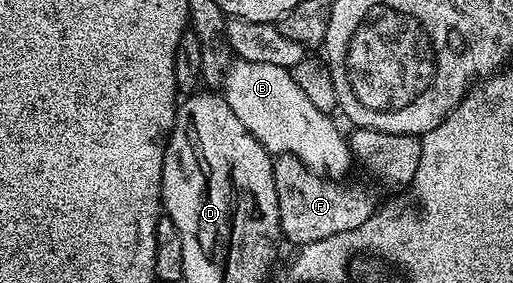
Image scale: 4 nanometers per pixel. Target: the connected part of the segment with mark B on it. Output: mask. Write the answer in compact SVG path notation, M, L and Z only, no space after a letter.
M234 60L225 73L223 96L226 105L235 111L239 123L271 155L286 153L299 159L313 173L337 175L345 173L355 158L349 149L346 134L330 114L319 111L311 99L303 95L299 83L295 83L292 72L271 63L247 63Z

